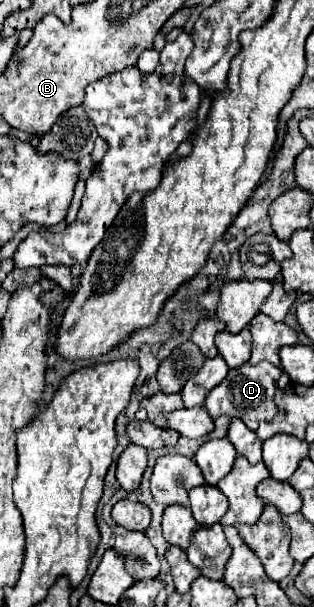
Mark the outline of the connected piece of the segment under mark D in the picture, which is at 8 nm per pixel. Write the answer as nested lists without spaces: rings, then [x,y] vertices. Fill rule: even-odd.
[[[261,362],[257,366],[253,364],[243,364],[239,368],[229,370],[229,374],[225,376],[225,380],[215,386],[207,398],[205,398],[205,408],[209,412],[211,418],[217,418],[221,414],[231,416],[231,418],[241,418],[247,428],[257,430],[259,422],[271,422],[277,406],[275,406],[275,390],[277,390],[277,380],[281,376],[281,368],[269,364],[269,362]]]

